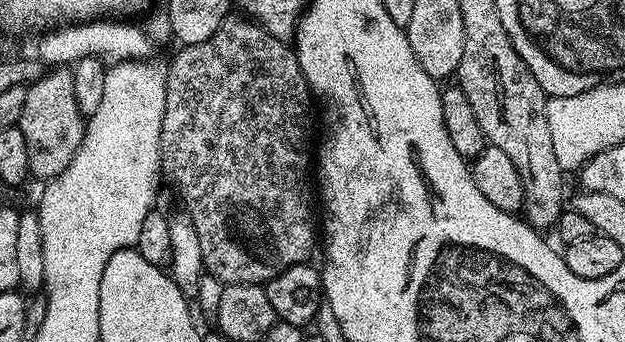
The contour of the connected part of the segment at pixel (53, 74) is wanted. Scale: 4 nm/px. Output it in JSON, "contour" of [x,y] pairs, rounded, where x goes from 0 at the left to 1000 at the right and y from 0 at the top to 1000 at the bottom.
{"contour":[[[106,193],[70,205],[62,234],[43,254],[30,374],[40,398],[46,494],[54,520],[80,529],[104,506],[110,471],[117,471],[130,424],[136,380],[136,342],[123,307],[123,272],[117,272],[117,225]]]}

